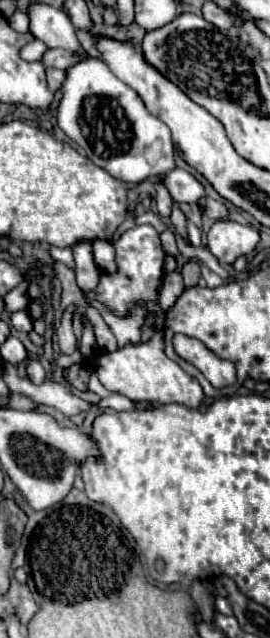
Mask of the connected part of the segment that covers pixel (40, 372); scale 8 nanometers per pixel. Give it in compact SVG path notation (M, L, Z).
M30 360L26 370L28 370L28 378L30 378L34 384L40 384L40 382L44 382L44 378L46 378L46 372L44 372L44 366L42 366L38 360Z

